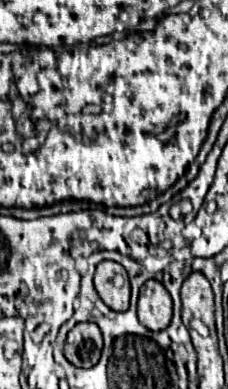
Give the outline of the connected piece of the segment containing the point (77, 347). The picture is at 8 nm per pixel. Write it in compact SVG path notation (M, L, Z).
M78 323L66 339L64 355L74 367L94 367L102 353L102 333L96 323Z

